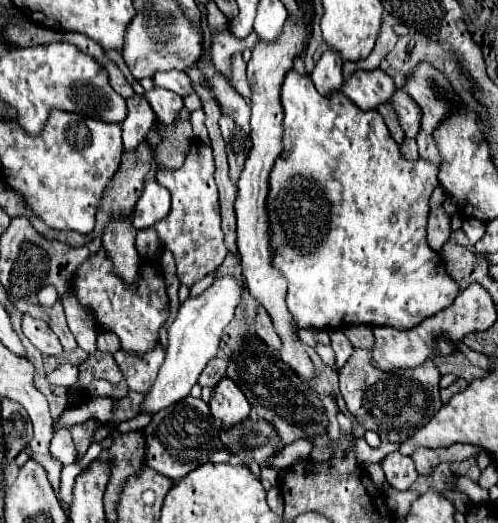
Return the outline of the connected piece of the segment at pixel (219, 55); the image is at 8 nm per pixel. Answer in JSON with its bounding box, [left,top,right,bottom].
[211,31,258,79]

